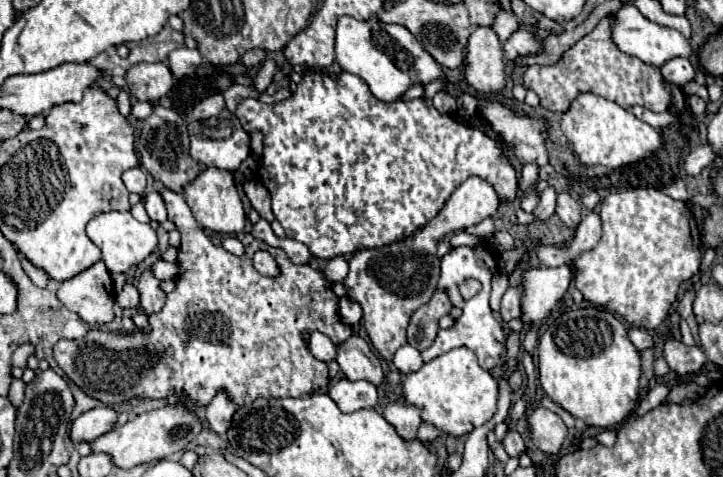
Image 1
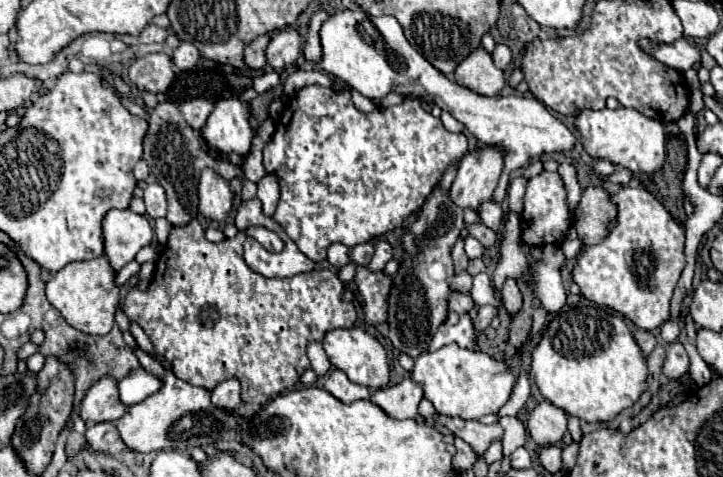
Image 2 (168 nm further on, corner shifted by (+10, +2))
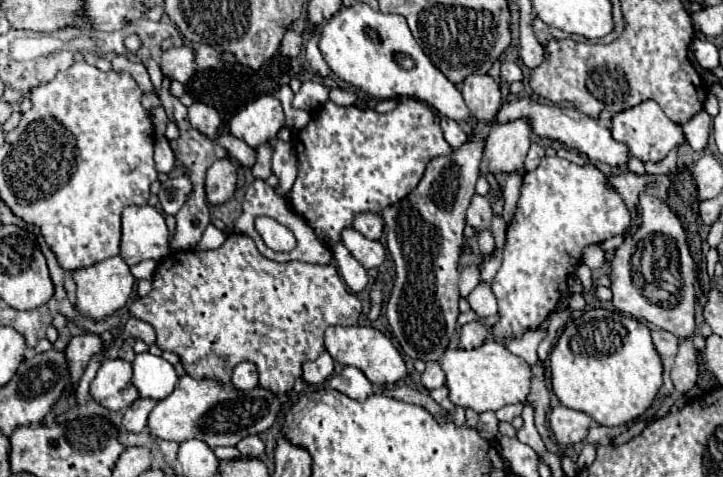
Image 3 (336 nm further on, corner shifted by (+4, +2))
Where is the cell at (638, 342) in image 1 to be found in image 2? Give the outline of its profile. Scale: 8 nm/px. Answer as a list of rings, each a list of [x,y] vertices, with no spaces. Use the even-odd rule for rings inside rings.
[[[636,330],[634,332],[634,338],[638,340],[638,344],[640,344],[640,348],[642,348],[642,352],[648,356],[652,350],[654,350],[654,346],[656,346],[656,338],[654,338],[654,334],[652,332],[648,332],[648,330]]]

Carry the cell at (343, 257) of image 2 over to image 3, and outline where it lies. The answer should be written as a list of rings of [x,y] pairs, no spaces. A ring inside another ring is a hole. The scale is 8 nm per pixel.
[[[346,228],[342,232],[342,244],[348,248],[348,252],[364,266],[364,268],[376,268],[384,260],[384,248],[380,242],[372,242],[364,238],[354,228]]]

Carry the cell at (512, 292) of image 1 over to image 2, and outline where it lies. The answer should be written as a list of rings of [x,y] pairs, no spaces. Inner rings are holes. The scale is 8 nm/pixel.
[[[480,306],[476,312],[474,312],[474,328],[476,332],[484,332],[488,326],[490,326],[490,320],[496,316],[496,308],[494,306]]]

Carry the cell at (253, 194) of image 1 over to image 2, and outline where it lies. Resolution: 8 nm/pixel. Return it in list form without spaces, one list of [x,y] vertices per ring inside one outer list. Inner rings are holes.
[[[158,104],[150,114],[150,128],[144,138],[144,156],[142,156],[156,180],[166,188],[168,194],[168,214],[166,220],[172,226],[186,226],[198,216],[198,178],[204,168],[218,168],[218,174],[226,180],[238,176],[238,168],[220,156],[212,156],[206,142],[200,134],[182,118],[174,104]]]

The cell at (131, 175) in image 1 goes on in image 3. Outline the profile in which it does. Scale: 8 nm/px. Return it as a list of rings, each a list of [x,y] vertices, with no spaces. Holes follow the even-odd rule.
[[[164,136],[158,138],[154,144],[154,164],[156,164],[156,172],[170,172],[174,168],[174,154]]]

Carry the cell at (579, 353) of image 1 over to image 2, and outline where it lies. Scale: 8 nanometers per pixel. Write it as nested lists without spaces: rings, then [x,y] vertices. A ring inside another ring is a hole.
[[[598,306],[560,312],[532,352],[532,372],[542,396],[586,422],[610,422],[646,392],[648,368],[626,320]]]

